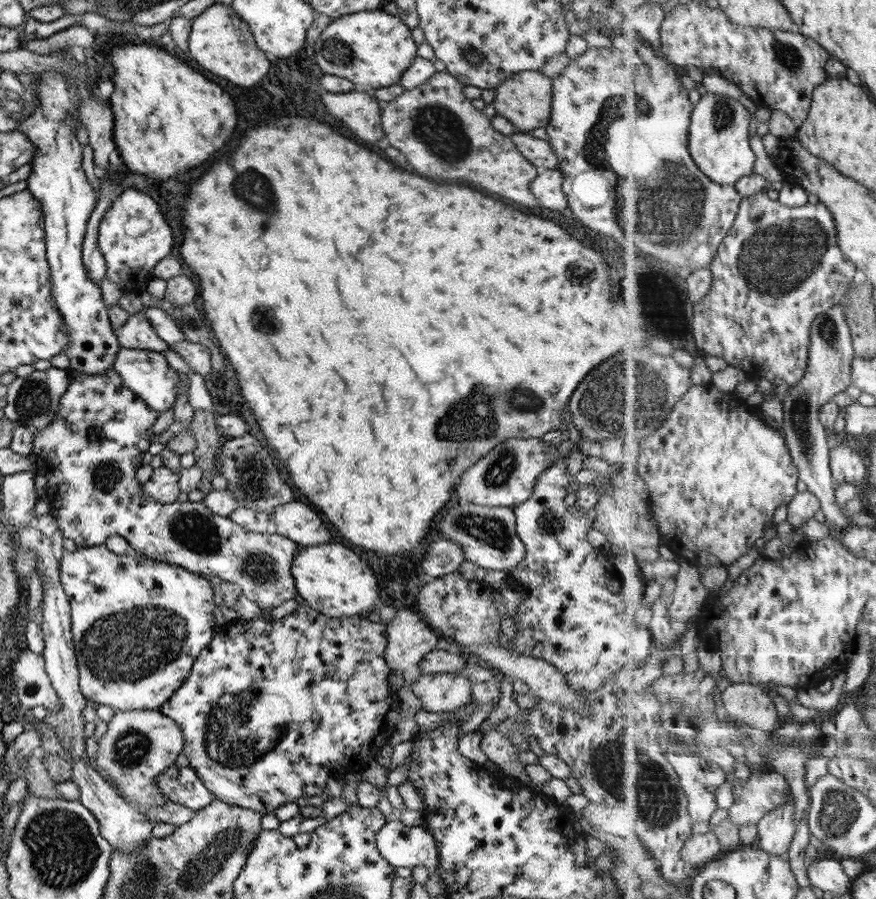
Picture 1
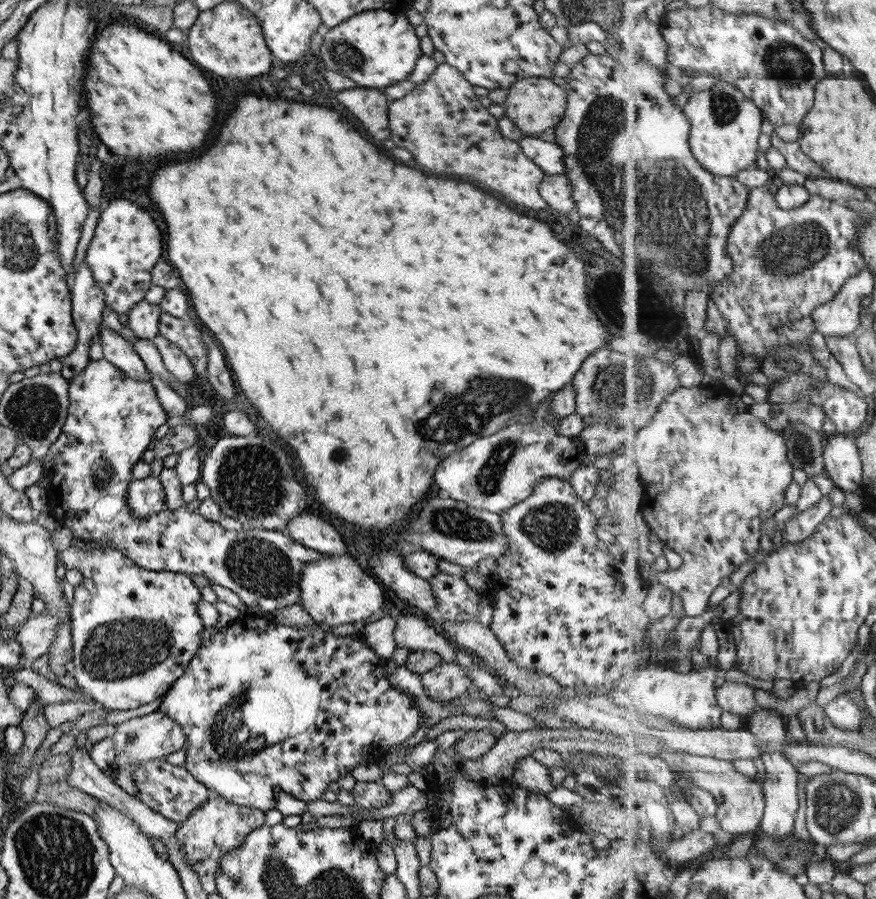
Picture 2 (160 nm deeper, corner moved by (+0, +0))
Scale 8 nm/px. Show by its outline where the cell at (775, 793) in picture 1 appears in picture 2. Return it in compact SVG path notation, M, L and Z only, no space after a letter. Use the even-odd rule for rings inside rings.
M671 753L671 766L668 766L674 773L684 772L690 776L690 780L697 787L704 788L712 792L719 804L719 810L715 815L724 831L732 834L744 834L757 832L761 828L761 823L766 810L766 796L761 778L745 776L739 772L732 761L721 760L708 756L697 756L689 753Z

